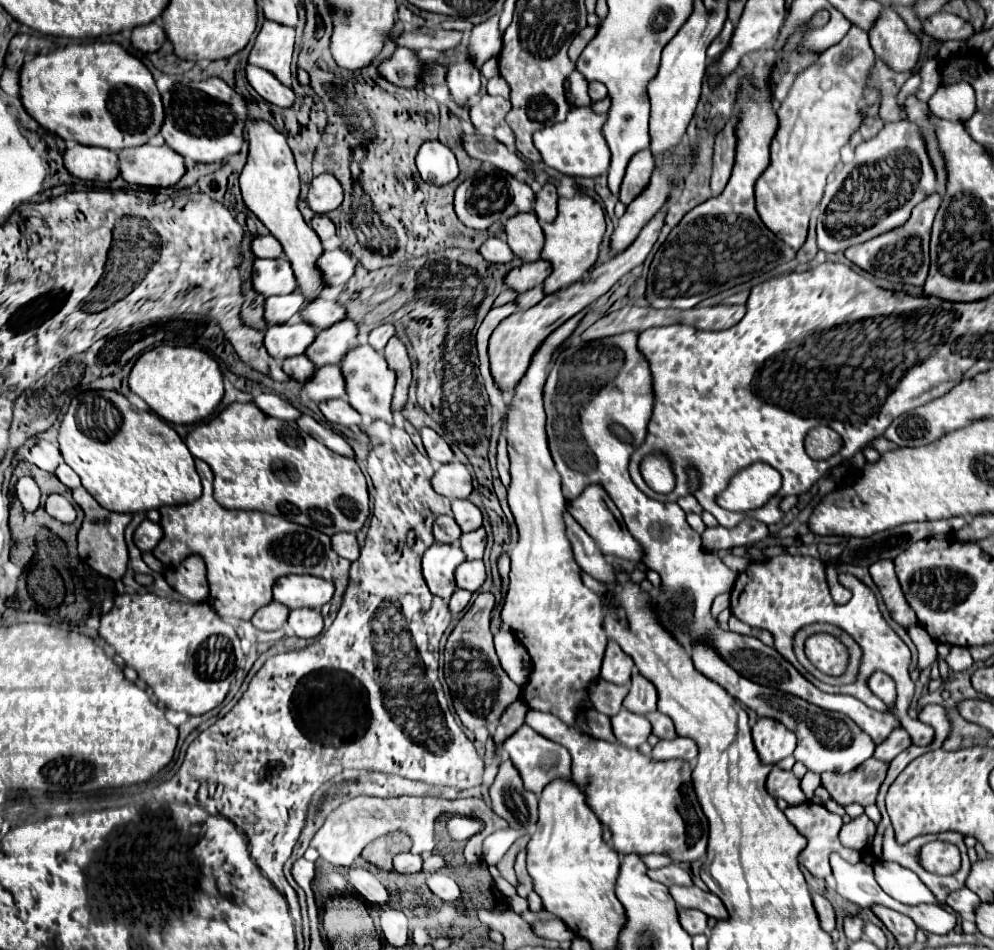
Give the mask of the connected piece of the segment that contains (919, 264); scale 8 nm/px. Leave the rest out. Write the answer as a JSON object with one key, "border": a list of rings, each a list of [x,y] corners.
{"border":[[[933,193],[931,197],[927,197],[927,201],[921,201],[913,209],[913,215],[907,221],[907,225],[893,229],[891,233],[883,233],[867,243],[849,247],[845,251],[845,257],[875,277],[895,281],[895,283],[923,285],[923,281],[927,279],[927,269],[929,269],[929,233],[931,233],[931,225],[933,225],[935,213],[939,209],[939,203],[941,203],[941,197],[937,193]]]}

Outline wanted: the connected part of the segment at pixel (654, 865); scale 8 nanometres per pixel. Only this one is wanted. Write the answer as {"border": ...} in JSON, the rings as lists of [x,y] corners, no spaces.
{"border":[[[645,855],[641,859],[647,865],[647,869],[659,869],[659,867],[665,867],[671,863],[671,859],[667,855]]]}

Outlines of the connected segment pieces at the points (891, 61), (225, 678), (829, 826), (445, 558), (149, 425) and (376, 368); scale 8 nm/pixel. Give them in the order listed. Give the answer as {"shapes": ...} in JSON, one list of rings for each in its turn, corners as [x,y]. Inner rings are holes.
{"shapes":[[[[891,9],[879,17],[871,29],[871,47],[875,57],[879,57],[889,69],[899,73],[899,67],[913,67],[917,63],[921,41],[911,33],[905,21]]],[[[153,593],[121,595],[115,599],[113,609],[101,617],[99,637],[153,689],[155,697],[167,707],[165,715],[175,727],[185,723],[189,715],[203,715],[221,705],[233,675],[243,665],[235,629],[205,601],[181,603]]],[[[807,801],[805,805],[787,807],[787,809],[785,809],[785,815],[787,815],[787,819],[797,827],[797,831],[799,831],[803,837],[807,837],[807,841],[809,841],[807,849],[799,855],[799,863],[805,865],[815,877],[827,879],[827,877],[831,875],[831,865],[829,865],[829,855],[831,855],[831,853],[839,853],[839,855],[841,855],[845,861],[849,861],[849,863],[859,863],[859,861],[861,861],[861,851],[847,849],[847,847],[843,847],[841,841],[839,841],[839,831],[841,831],[841,827],[843,827],[841,815],[835,815],[835,813],[827,811],[825,807],[815,805],[815,803],[811,803],[811,801]]],[[[435,543],[423,555],[423,577],[433,595],[449,601],[455,585],[455,569],[465,561],[465,553],[461,547]]],[[[87,389],[73,397],[59,427],[59,445],[89,495],[109,511],[139,513],[201,497],[193,455],[177,431],[161,417],[133,407],[117,391]]],[[[359,345],[359,349],[353,349],[343,359],[343,375],[347,381],[347,395],[349,403],[361,413],[369,415],[371,419],[383,419],[389,425],[393,425],[393,411],[391,411],[391,399],[395,389],[395,371],[387,367],[387,361],[381,353],[371,349],[369,345]]]]}

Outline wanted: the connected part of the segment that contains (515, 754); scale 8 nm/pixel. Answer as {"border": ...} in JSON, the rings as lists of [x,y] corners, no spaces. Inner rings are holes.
{"border":[[[527,725],[519,727],[511,737],[507,737],[507,739],[501,743],[501,747],[509,753],[513,765],[519,769],[523,781],[527,781],[527,783],[525,783],[525,789],[531,789],[531,791],[537,793],[537,795],[543,791],[543,787],[545,787],[551,779],[555,779],[555,777],[569,777],[569,775],[571,775],[571,773],[569,773],[569,769],[571,769],[571,755],[569,755],[569,751],[567,751],[565,747],[561,747],[561,745],[545,739],[543,735],[535,733],[535,731],[529,729]]]}

